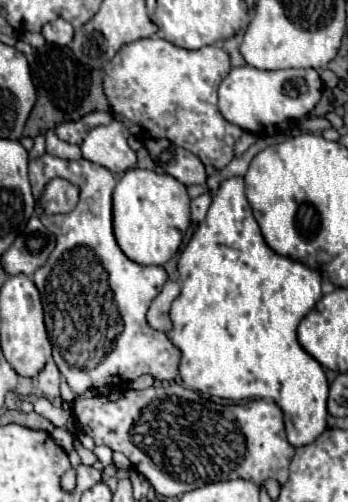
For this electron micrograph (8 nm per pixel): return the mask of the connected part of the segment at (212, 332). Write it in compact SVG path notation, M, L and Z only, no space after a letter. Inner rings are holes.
M243 177L225 179L213 195L205 221L179 257L179 275L183 289L171 305L173 329L167 335L181 351L183 385L231 401L273 399L283 409L289 443L303 447L315 441L327 427L329 383L323 367L299 345L297 325L321 299L321 271L283 257L265 243L245 197Z

